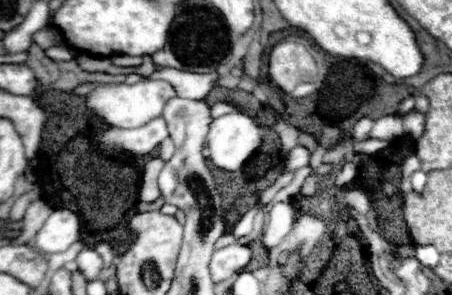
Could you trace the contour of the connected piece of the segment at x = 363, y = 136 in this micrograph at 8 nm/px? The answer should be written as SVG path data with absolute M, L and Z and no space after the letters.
M362 118L362 120L358 120L356 126L354 126L354 136L356 136L356 140L368 140L368 138L370 138L370 130L372 130L372 124L374 124L372 118Z

